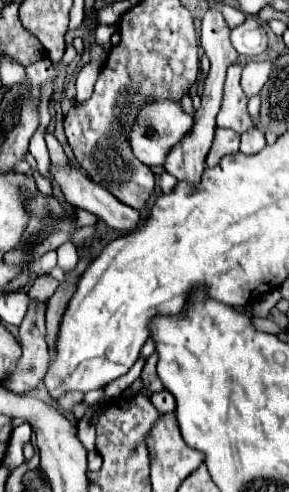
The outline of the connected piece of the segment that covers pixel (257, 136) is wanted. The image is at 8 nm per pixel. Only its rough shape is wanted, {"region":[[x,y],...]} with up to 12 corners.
{"region":[[262,130],[242,134],[240,152],[256,154],[266,146]]}

